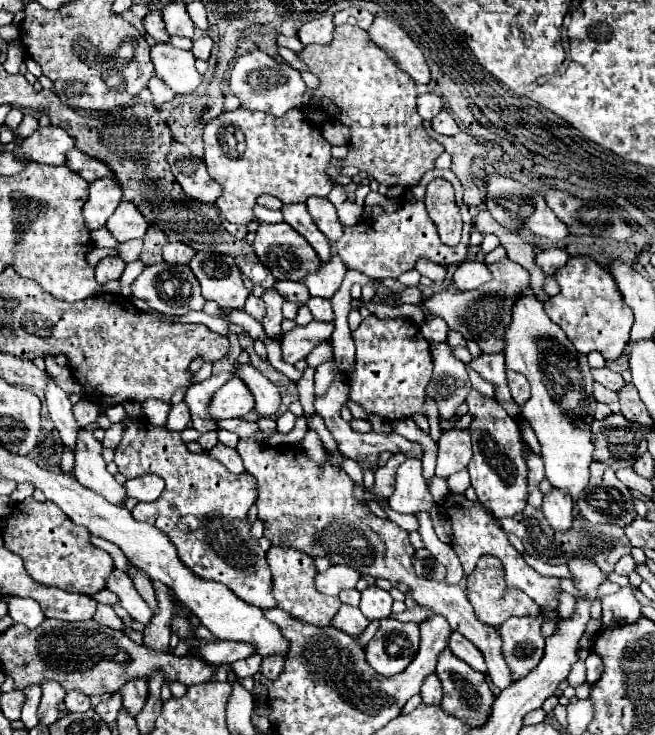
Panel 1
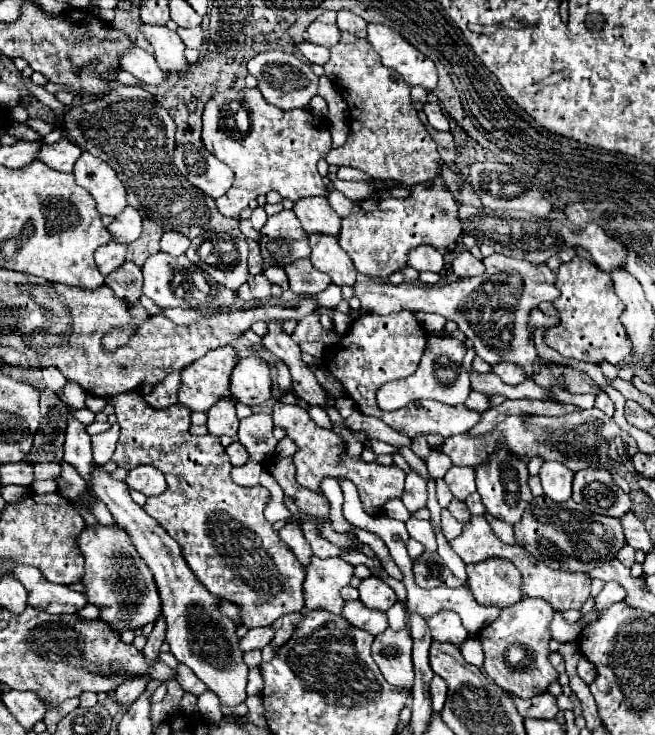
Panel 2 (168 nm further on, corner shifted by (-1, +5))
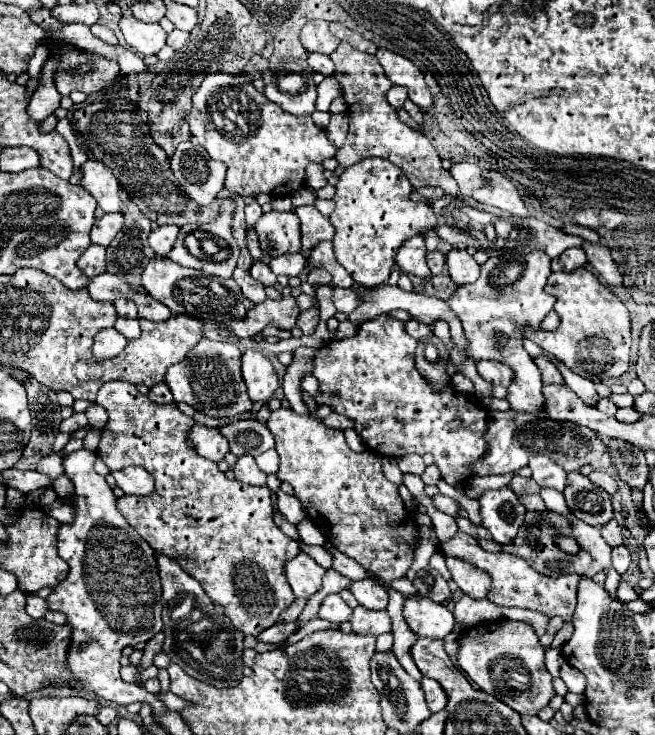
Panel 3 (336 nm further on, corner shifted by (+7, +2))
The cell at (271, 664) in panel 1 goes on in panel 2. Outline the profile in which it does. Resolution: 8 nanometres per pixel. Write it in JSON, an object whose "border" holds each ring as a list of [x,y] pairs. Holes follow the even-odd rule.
{"border":[[[293,613],[293,615],[283,615],[281,619],[277,619],[273,623],[273,629],[275,629],[275,639],[271,645],[275,647],[281,647],[291,635],[293,635],[293,629],[295,629],[295,623],[301,621],[301,615],[303,613]]]}

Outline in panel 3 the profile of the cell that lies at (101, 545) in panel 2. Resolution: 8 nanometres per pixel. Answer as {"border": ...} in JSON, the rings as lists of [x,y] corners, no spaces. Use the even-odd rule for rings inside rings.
{"border":[[[75,450],[61,456],[65,474],[75,486],[75,520],[71,524],[61,524],[57,534],[57,552],[69,564],[67,578],[57,584],[55,592],[47,598],[51,610],[61,610],[67,614],[67,624],[73,628],[73,638],[67,654],[67,664],[77,680],[83,682],[85,692],[95,694],[107,702],[127,706],[131,702],[145,702],[151,706],[153,716],[165,716],[167,706],[155,696],[143,690],[141,686],[129,686],[119,676],[119,658],[125,646],[135,646],[147,642],[163,628],[161,622],[161,580],[155,564],[155,550],[133,530],[133,526],[119,514],[117,498],[103,476],[93,470],[95,454],[89,450]]]}

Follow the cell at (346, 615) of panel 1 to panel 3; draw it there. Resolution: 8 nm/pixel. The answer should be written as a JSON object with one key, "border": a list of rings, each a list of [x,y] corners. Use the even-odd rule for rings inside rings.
{"border":[[[363,606],[353,608],[353,614],[351,614],[351,618],[349,618],[349,624],[351,624],[353,632],[357,632],[357,634],[379,636],[379,634],[391,630],[389,614],[387,614],[385,610],[373,612],[373,610],[367,610],[367,608],[363,608]]]}

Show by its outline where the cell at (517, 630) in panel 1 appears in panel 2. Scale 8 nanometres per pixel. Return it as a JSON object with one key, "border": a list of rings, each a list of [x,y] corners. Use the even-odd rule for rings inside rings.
{"border":[[[521,599],[513,607],[505,607],[491,625],[477,633],[477,639],[483,645],[485,661],[483,671],[499,685],[503,691],[513,693],[521,699],[535,697],[545,693],[559,673],[549,663],[549,623],[555,615],[555,609],[543,599]]]}

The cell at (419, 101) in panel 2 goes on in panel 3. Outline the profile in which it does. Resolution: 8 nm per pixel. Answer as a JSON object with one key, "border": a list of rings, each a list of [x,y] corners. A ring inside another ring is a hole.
{"border":[[[393,86],[389,92],[387,92],[387,100],[393,108],[403,108],[405,100],[407,100],[407,90],[405,86]]]}

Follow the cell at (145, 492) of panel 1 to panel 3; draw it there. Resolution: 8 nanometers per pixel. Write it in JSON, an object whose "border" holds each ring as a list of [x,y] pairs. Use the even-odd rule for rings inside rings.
{"border":[[[127,466],[123,470],[117,470],[113,472],[113,478],[125,494],[145,496],[145,494],[151,494],[155,488],[153,476],[145,468],[139,468],[139,466]]]}

